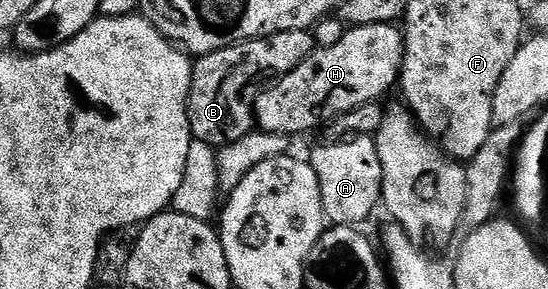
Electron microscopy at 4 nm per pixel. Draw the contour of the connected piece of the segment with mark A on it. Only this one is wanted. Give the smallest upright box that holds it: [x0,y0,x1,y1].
[310,137,382,226]

